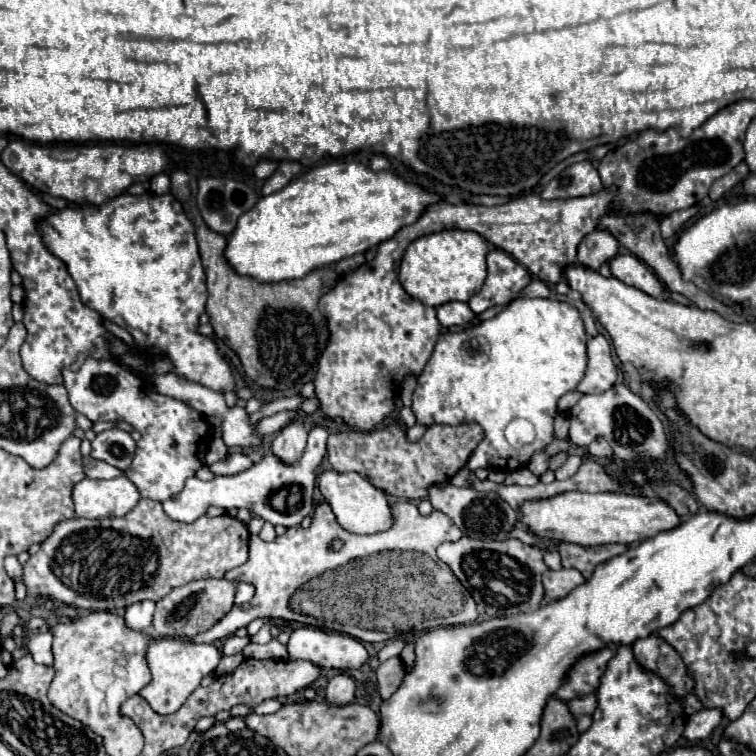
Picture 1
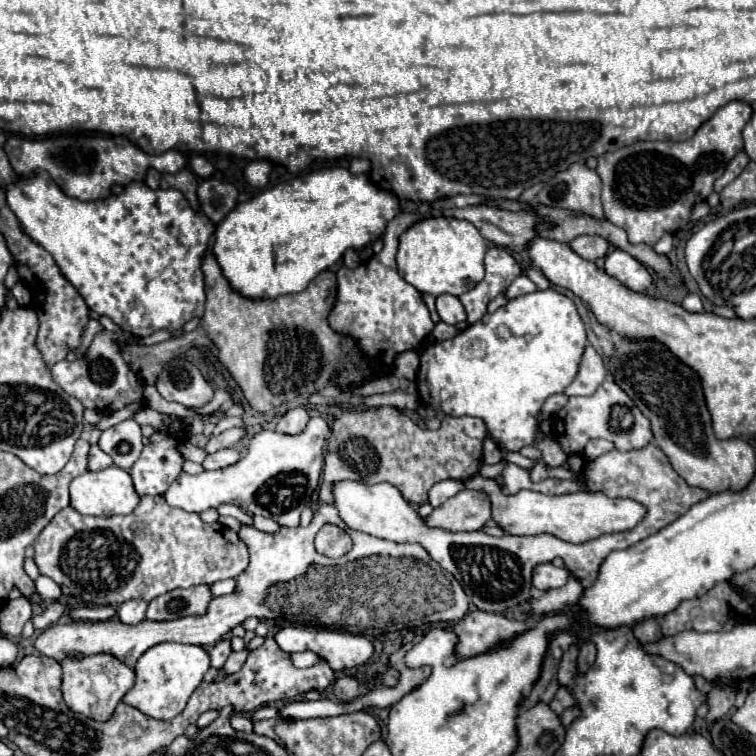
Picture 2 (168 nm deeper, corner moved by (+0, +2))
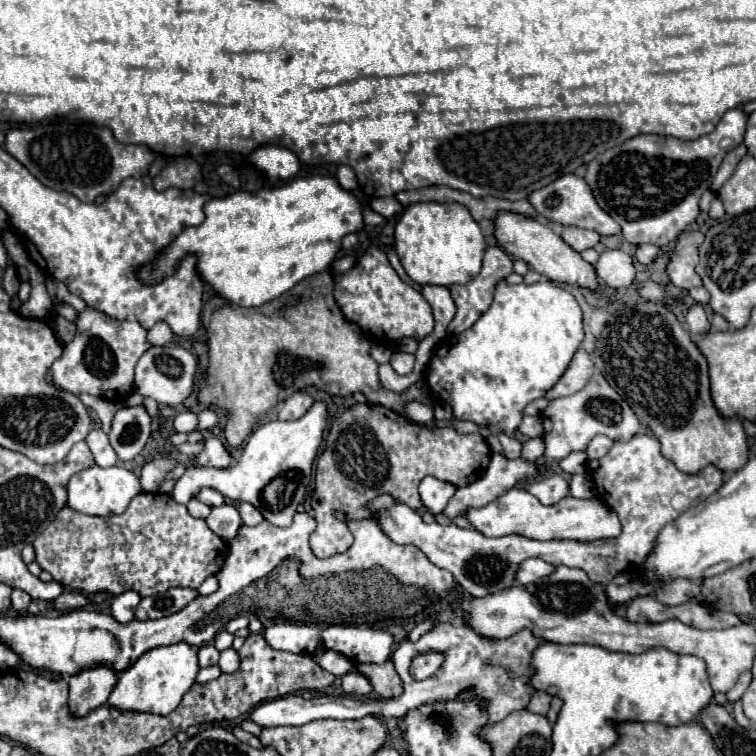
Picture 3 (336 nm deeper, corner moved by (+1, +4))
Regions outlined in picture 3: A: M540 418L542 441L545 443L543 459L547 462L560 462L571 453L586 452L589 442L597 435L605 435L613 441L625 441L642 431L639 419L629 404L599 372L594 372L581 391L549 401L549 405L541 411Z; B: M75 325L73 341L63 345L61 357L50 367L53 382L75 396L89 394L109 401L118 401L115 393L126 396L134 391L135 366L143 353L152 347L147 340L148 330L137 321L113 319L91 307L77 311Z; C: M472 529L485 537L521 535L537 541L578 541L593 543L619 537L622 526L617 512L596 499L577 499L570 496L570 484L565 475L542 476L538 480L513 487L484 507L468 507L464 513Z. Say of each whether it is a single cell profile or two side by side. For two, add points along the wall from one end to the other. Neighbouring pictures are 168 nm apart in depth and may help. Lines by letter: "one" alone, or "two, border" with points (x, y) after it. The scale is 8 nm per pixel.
A: one
B: one
C: two, border (522, 487), (545, 505), (555, 504), (561, 498), (569, 496)

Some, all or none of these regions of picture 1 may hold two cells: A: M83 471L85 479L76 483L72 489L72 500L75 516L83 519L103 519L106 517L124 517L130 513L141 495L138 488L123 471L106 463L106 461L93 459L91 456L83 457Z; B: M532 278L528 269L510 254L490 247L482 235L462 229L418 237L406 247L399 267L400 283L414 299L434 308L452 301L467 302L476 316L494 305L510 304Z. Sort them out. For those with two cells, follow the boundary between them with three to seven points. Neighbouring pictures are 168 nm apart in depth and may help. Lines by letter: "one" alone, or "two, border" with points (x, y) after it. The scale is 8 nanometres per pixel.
A: two, border (122, 474), (107, 479), (86, 477)
B: two, border (490, 247), (486, 256), (486, 276), (481, 287), (467, 302)

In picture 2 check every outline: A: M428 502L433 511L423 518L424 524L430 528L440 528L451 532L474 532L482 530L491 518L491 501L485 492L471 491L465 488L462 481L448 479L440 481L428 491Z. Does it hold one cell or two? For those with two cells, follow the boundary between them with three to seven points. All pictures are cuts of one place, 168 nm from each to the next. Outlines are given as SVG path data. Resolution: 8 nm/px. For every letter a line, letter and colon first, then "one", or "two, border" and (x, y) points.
A: two, border (465, 488), (449, 497), (433, 508)

